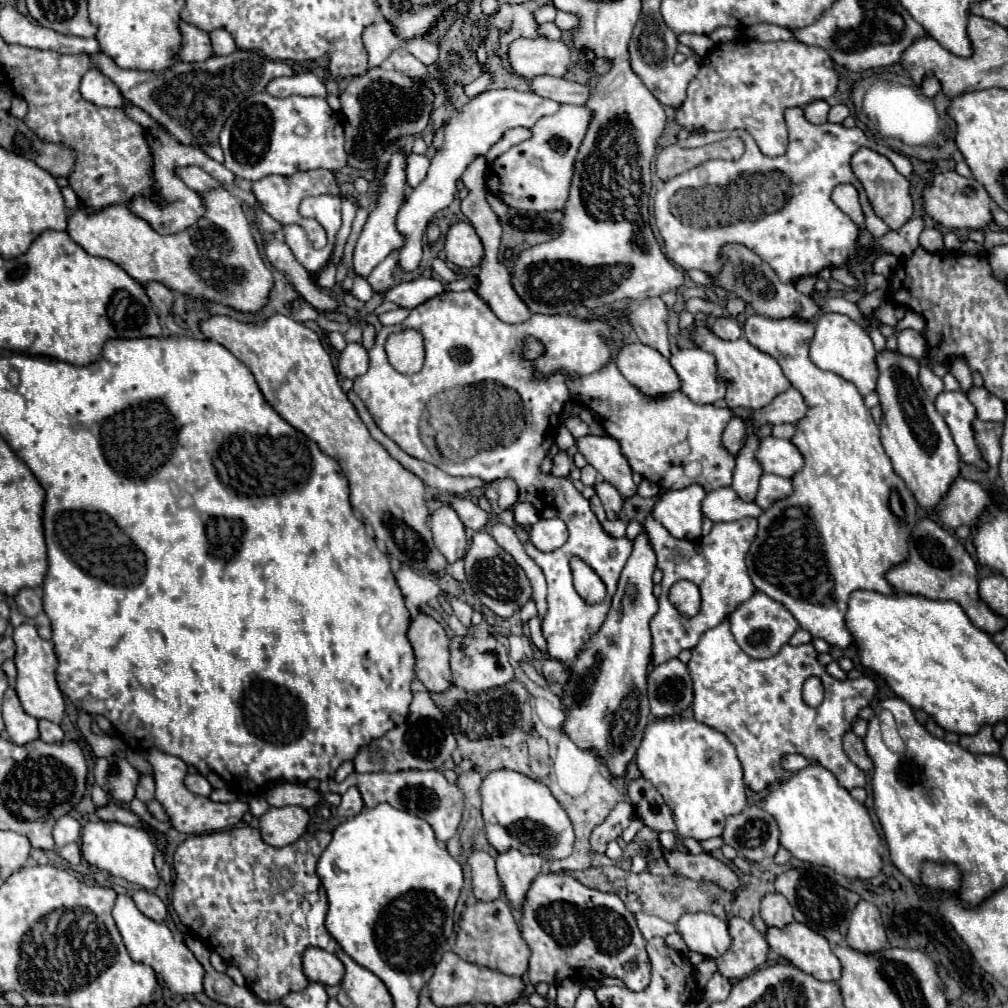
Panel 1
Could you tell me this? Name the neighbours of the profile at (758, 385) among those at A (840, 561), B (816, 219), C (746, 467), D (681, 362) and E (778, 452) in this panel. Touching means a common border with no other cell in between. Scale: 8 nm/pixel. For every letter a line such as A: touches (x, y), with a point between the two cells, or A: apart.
A: touches (771, 357)
B: apart
C: apart
D: touches (715, 365)
E: apart

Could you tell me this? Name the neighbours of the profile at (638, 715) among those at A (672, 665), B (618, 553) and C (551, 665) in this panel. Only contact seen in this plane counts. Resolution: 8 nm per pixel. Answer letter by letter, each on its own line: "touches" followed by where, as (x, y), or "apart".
A: touches (646, 691)
B: touches (609, 606)
C: touches (568, 675)

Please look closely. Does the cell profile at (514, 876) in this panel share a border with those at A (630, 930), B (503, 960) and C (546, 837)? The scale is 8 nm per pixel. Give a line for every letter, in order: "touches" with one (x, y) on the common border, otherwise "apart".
A: touches (528, 887)
B: touches (507, 901)
C: touches (523, 853)

